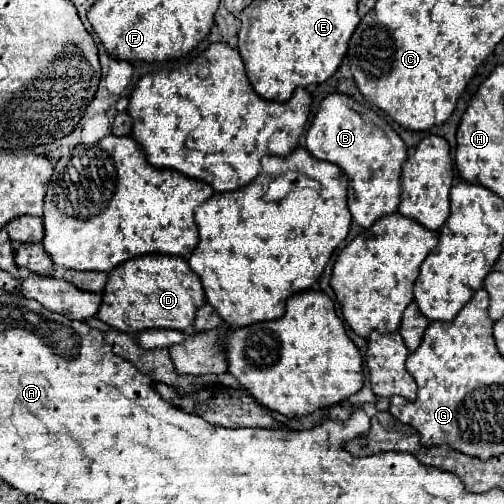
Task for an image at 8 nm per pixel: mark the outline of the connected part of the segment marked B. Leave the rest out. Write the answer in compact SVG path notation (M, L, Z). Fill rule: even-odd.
M328 94L306 134L306 150L314 158L332 162L344 170L348 176L348 208L356 224L370 228L378 218L398 212L402 192L400 172L408 154L402 138L374 110L346 94Z

